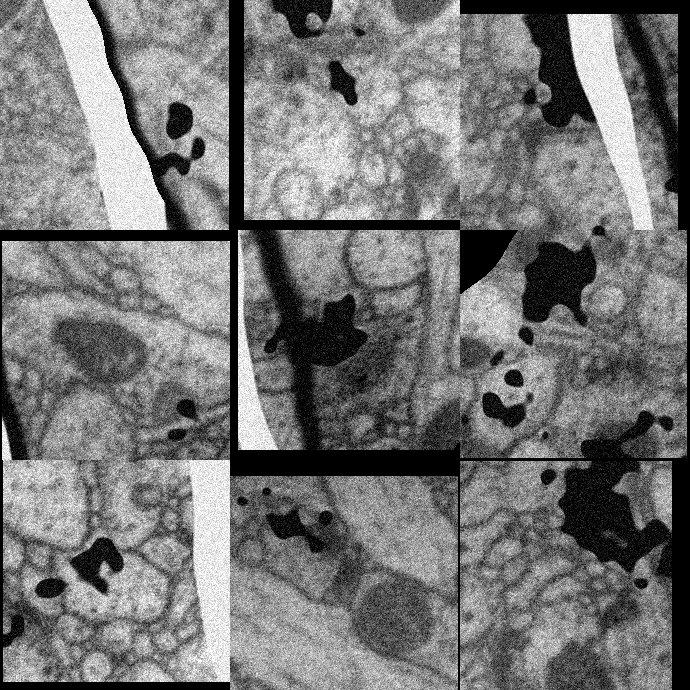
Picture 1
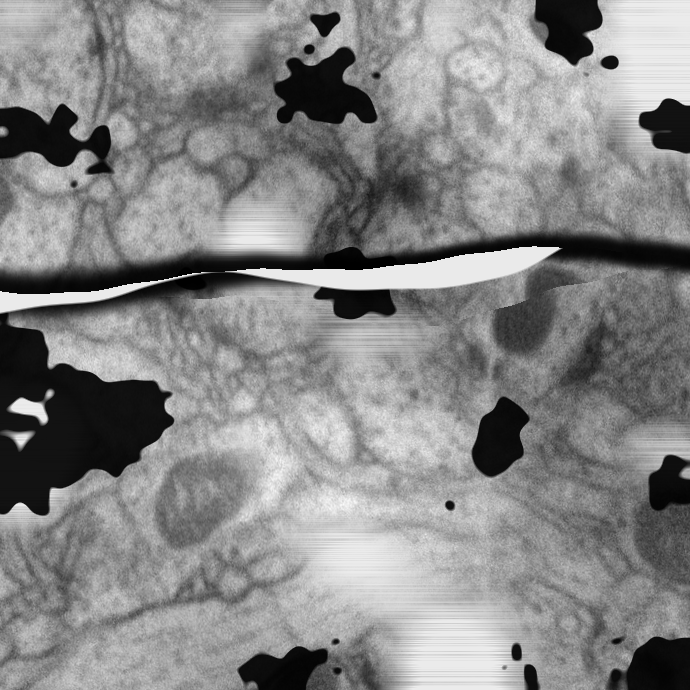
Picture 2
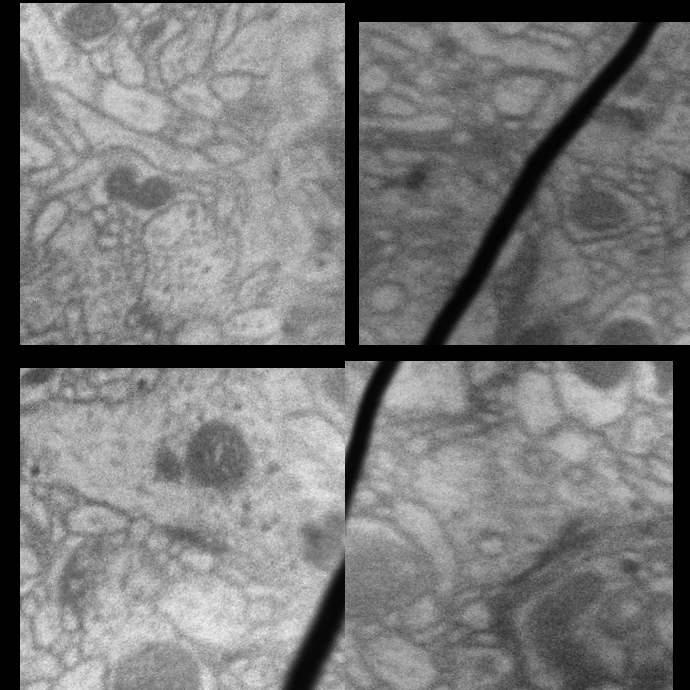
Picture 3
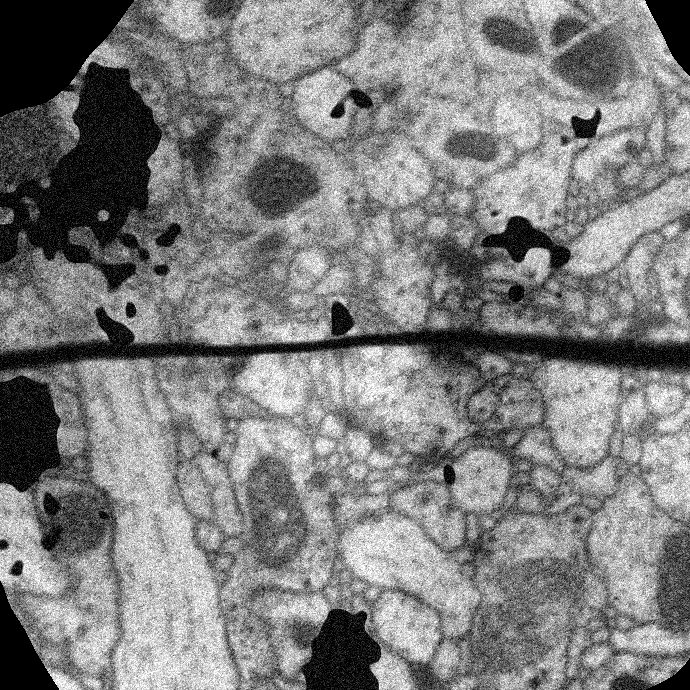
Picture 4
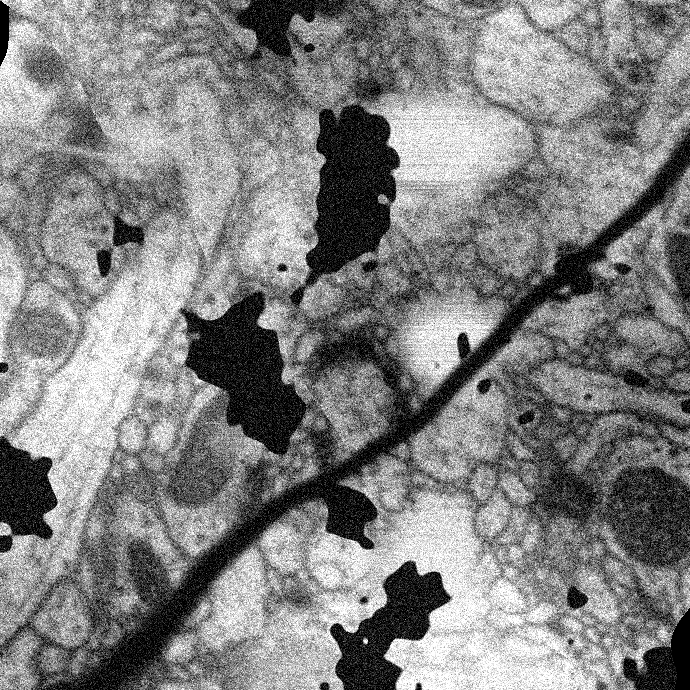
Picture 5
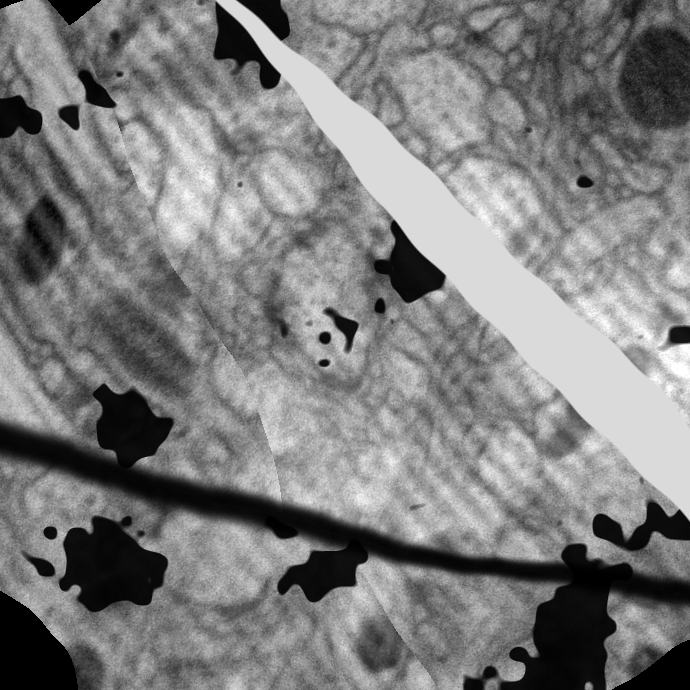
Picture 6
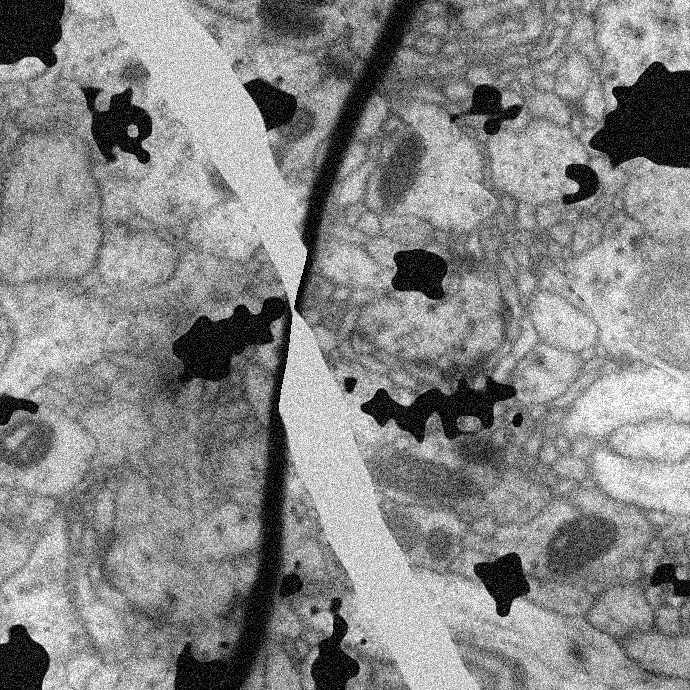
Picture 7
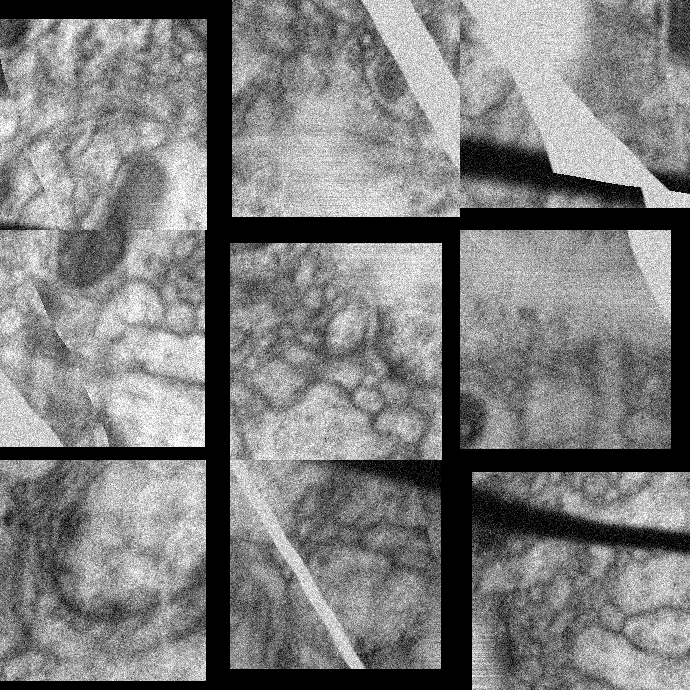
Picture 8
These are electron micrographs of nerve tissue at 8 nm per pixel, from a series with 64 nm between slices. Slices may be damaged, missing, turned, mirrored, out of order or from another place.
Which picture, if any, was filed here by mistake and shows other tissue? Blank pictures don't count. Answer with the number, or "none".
3

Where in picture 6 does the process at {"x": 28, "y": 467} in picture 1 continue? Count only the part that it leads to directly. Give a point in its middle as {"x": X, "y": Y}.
{"x": 494, "y": 211}

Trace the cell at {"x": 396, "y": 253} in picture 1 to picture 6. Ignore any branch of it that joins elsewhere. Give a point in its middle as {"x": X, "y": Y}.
{"x": 137, "y": 153}

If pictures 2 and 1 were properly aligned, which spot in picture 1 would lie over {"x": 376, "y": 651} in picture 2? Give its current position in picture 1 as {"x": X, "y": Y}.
{"x": 321, "y": 582}

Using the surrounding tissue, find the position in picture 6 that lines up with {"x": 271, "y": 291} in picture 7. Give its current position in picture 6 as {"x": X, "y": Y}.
{"x": 436, "y": 455}

